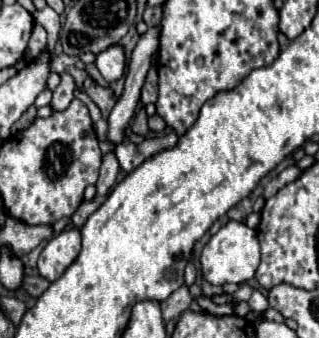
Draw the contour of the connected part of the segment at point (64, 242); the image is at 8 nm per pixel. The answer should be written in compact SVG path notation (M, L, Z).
M77 228L63 230L61 234L53 236L49 244L43 248L37 262L39 274L49 282L57 280L57 276L61 276L61 272L65 272L65 268L69 268L69 264L77 258L79 250L81 250L79 230Z

